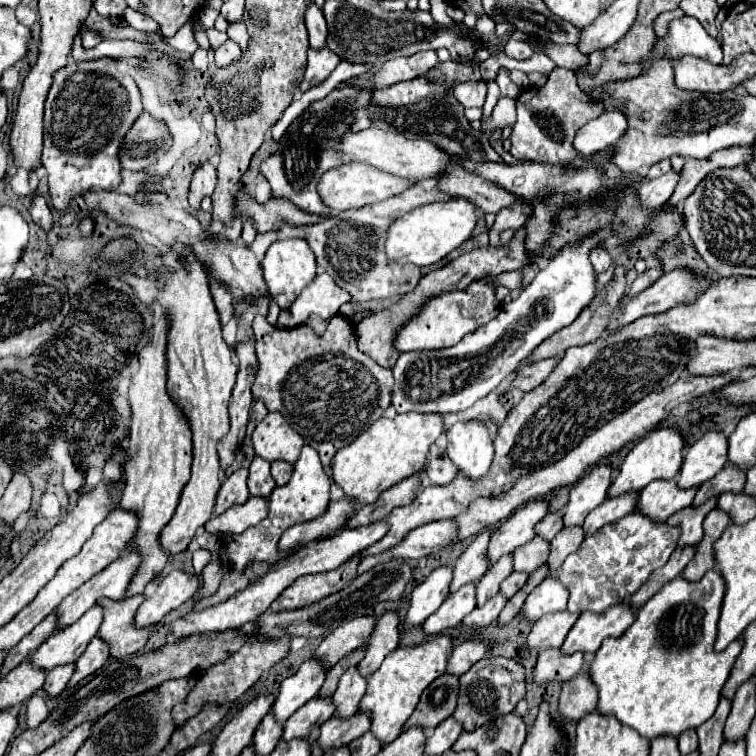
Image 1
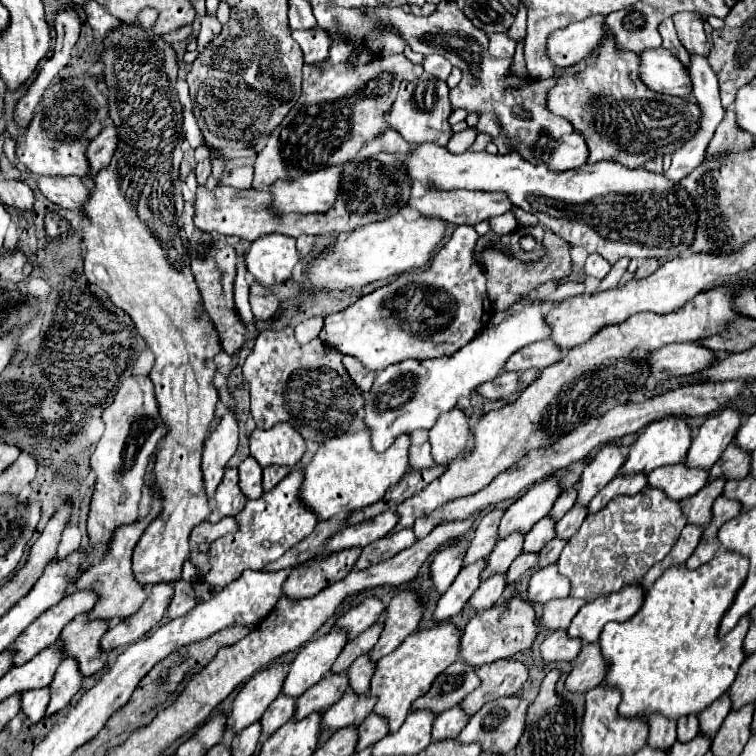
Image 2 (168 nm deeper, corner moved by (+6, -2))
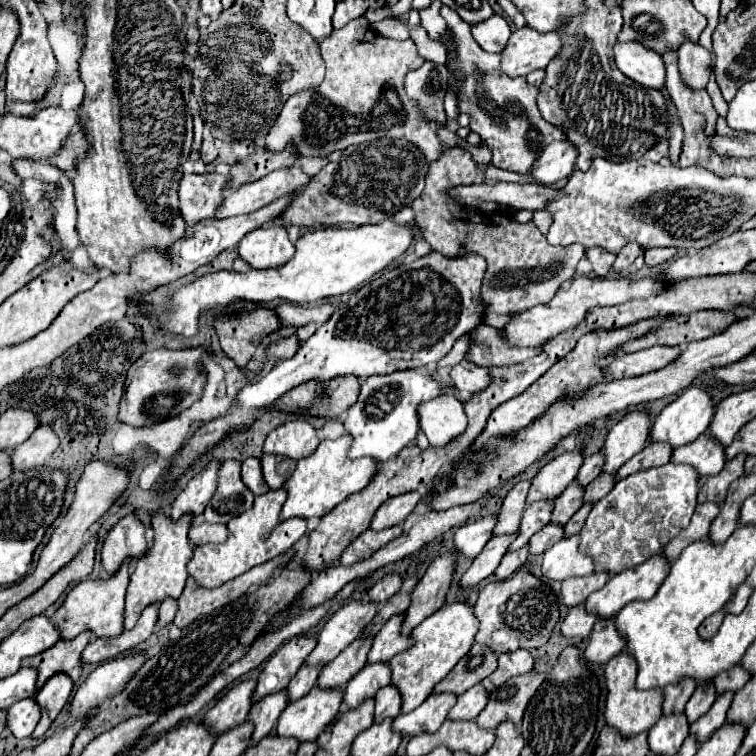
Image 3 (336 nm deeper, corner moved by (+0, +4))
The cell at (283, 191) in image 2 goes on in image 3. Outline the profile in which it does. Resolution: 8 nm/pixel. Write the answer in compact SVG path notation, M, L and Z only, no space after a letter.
M297 165L271 171L269 175L257 181L245 183L243 187L229 191L223 197L223 205L219 205L217 209L217 219L227 219L227 217L257 211L269 205L271 201L279 199L281 195L287 195L299 187L307 187L309 183L311 183L311 177L305 175Z

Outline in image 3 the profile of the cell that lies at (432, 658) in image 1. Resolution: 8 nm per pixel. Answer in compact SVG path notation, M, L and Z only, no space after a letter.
M451 603L443 605L435 615L427 617L421 625L413 629L411 635L415 639L415 645L389 661L393 671L391 683L401 691L403 697L401 713L409 713L419 707L433 693L433 687L457 665L457 661L469 653L477 627L479 619L475 617L471 605Z

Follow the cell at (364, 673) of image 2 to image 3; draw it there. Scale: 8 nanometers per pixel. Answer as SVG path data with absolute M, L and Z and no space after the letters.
M405 615L391 617L381 631L375 635L373 647L369 651L369 663L387 663L397 653L409 649L415 641L411 641L411 635L401 635L401 623Z

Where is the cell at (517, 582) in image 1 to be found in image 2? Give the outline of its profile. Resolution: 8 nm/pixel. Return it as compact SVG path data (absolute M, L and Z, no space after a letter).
M521 553L513 563L511 563L511 567L509 567L509 571L505 573L505 579L507 579L507 583L513 583L515 579L519 579L525 571L529 571L529 569L533 569L537 565L537 553Z

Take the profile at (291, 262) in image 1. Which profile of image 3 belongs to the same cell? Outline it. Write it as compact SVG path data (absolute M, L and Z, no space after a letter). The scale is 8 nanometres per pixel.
M265 225L247 233L237 245L239 257L253 269L279 267L295 253L287 231L279 225Z

